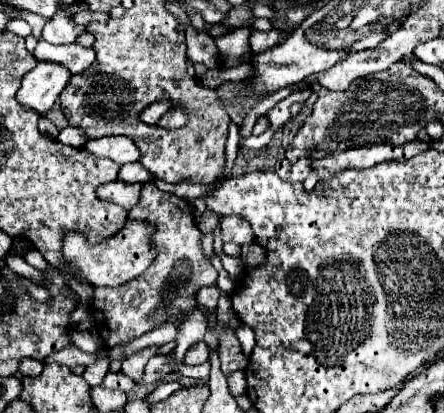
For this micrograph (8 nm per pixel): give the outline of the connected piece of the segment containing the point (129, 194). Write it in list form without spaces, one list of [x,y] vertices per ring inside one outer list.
[[[109,182],[109,184],[103,184],[99,186],[99,196],[105,198],[105,200],[111,200],[115,204],[121,204],[123,208],[131,210],[137,200],[139,200],[139,192],[141,192],[143,184],[125,184],[125,182]]]

